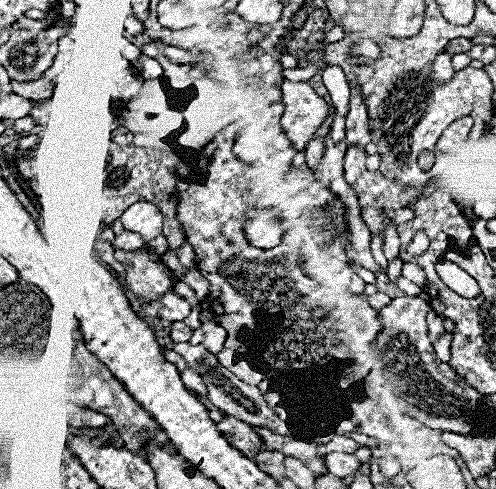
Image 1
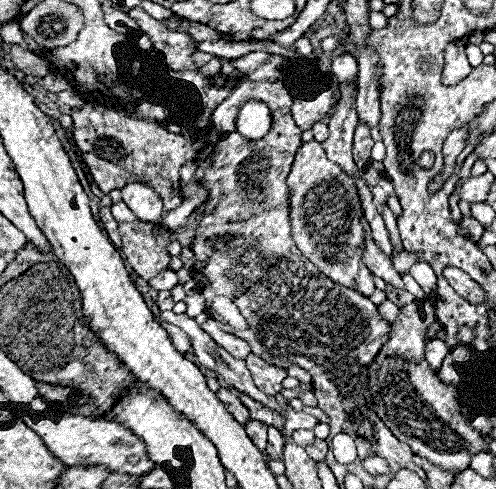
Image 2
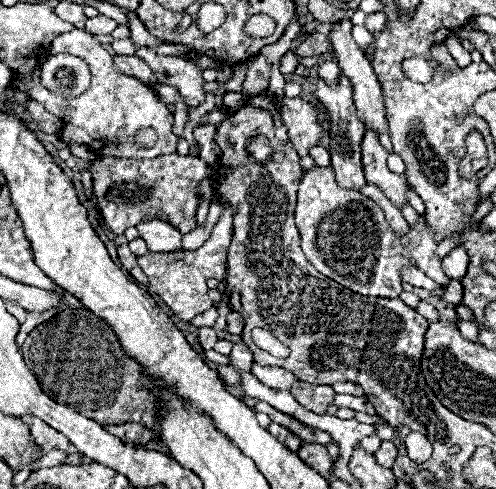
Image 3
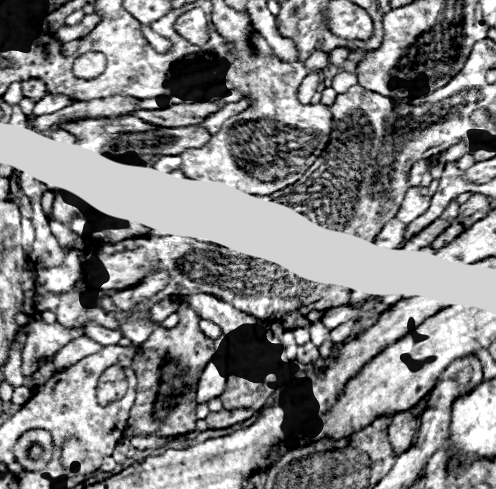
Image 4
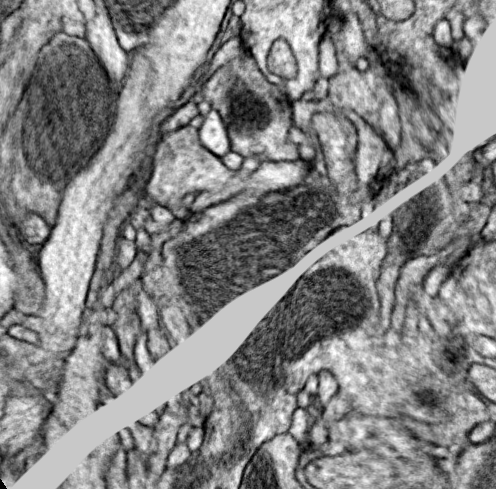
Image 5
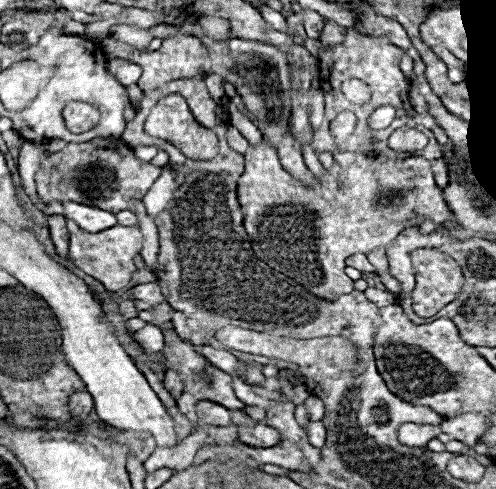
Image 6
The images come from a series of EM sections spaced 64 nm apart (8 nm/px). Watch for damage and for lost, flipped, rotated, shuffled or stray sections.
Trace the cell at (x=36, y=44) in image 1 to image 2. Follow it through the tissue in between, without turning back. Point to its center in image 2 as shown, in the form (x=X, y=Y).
(x=54, y=23)

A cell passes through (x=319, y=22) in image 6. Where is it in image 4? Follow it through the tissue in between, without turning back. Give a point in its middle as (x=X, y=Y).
(x=54, y=101)

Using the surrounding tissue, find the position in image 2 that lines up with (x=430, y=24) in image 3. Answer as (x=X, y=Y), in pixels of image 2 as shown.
(x=449, y=20)

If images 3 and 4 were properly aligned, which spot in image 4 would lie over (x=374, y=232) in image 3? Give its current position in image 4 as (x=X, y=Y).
(x=259, y=123)

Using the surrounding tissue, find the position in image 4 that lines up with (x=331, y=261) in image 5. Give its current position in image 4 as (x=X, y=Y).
(x=244, y=180)

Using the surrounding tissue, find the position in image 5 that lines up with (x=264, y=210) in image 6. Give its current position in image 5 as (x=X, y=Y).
(x=338, y=269)

